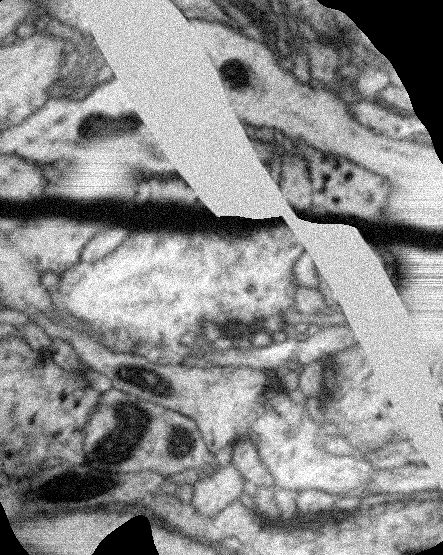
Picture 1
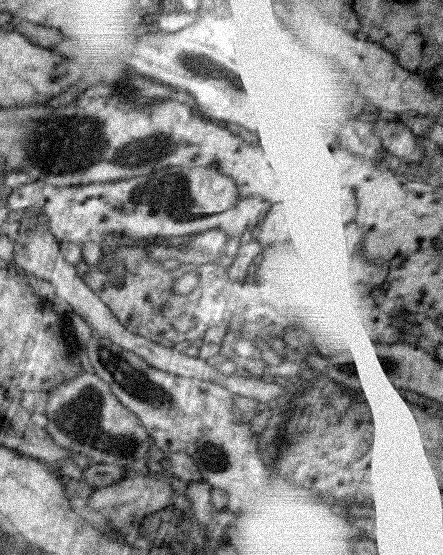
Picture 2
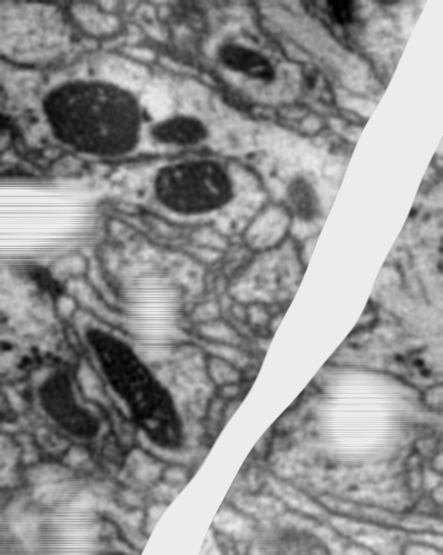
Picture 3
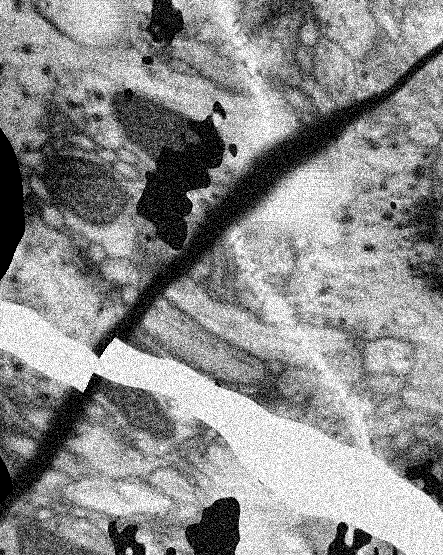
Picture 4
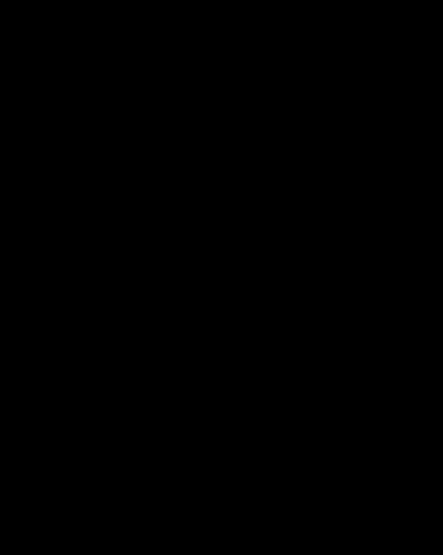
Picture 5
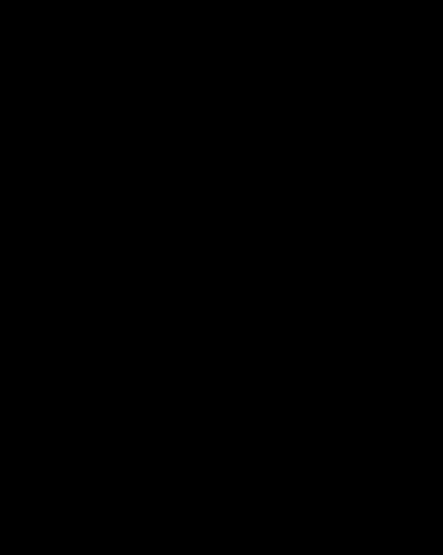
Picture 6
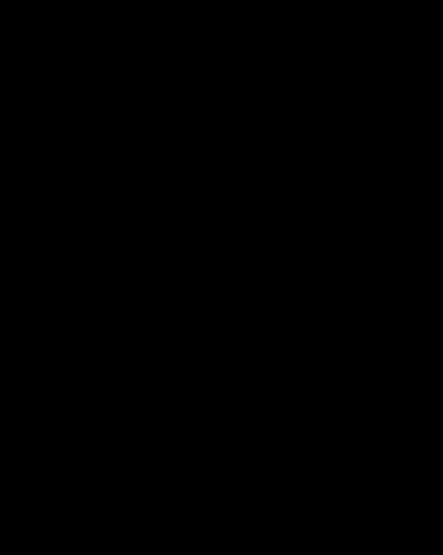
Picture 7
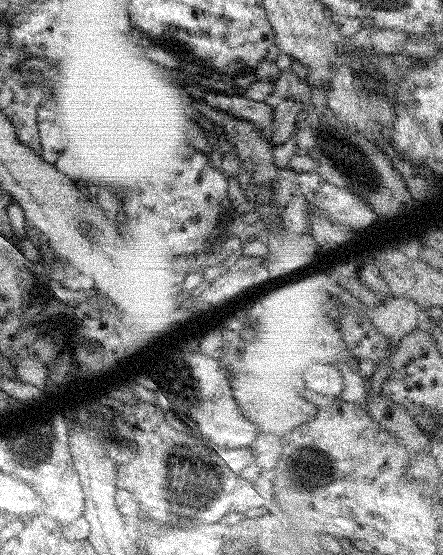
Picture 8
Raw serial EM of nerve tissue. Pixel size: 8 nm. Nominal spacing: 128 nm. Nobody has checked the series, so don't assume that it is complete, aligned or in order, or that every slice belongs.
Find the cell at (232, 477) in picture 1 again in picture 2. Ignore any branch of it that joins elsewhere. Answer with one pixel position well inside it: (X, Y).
(138, 496)

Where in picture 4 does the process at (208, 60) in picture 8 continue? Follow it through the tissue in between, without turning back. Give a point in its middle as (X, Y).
(272, 31)

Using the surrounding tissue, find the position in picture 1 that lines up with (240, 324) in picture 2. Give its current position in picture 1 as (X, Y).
(245, 293)

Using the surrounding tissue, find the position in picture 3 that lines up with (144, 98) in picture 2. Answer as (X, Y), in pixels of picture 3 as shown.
(160, 76)

